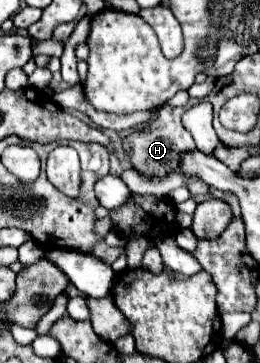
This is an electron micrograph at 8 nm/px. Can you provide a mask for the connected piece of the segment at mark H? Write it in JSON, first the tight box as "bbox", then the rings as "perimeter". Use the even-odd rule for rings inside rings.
{"bbox":[122,107,194,175],"perimeter":[[[160,107],[158,109],[158,115],[156,115],[156,121],[142,129],[142,131],[134,131],[130,137],[124,139],[124,145],[122,149],[130,155],[130,161],[136,165],[136,169],[140,173],[146,173],[146,175],[166,175],[166,173],[172,173],[172,171],[178,171],[176,163],[180,163],[180,151],[194,151],[194,139],[192,135],[182,127],[182,113],[184,113],[185,107]]]}

